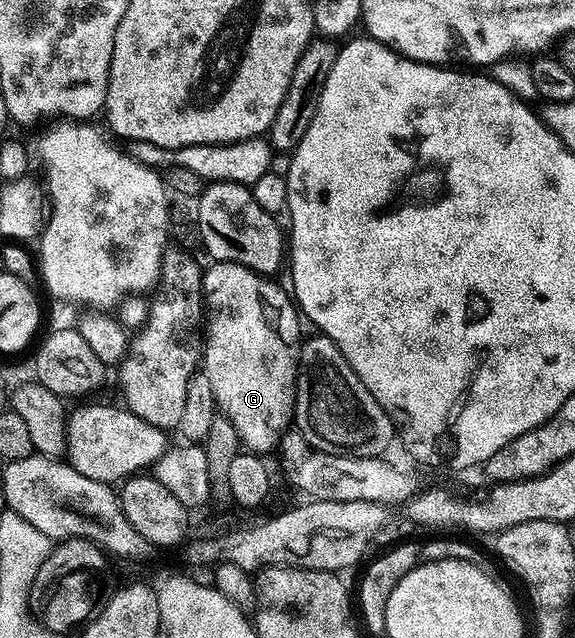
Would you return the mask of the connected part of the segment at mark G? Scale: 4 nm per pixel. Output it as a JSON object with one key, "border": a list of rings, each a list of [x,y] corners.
{"border":[[[229,261],[209,266],[202,273],[206,294],[202,371],[210,379],[217,410],[234,423],[241,446],[264,455],[294,417],[301,318],[293,298],[272,282],[275,280]]]}

